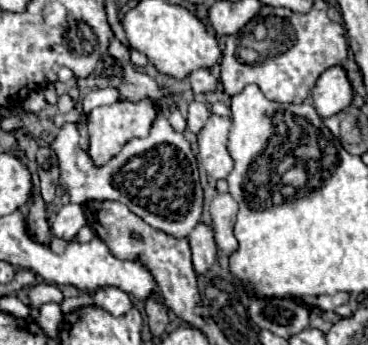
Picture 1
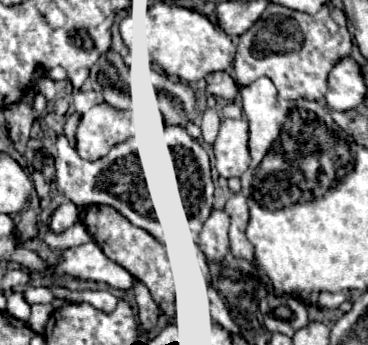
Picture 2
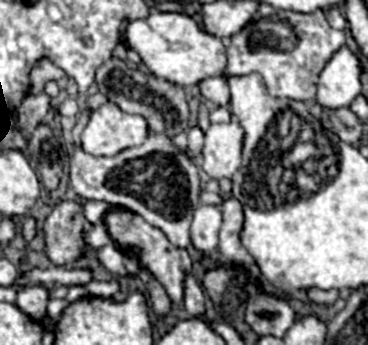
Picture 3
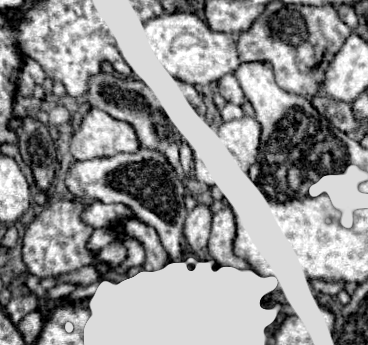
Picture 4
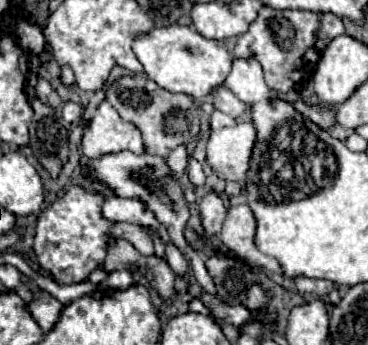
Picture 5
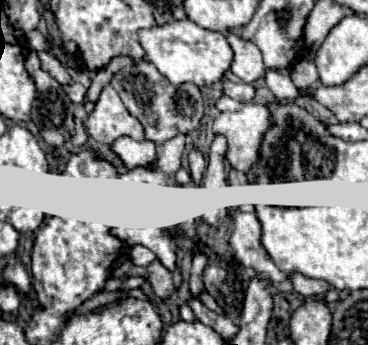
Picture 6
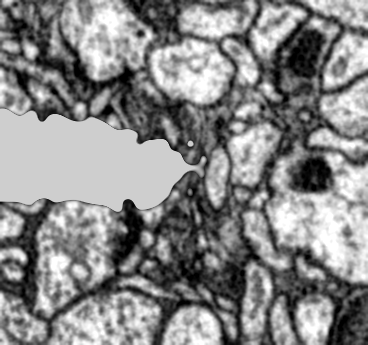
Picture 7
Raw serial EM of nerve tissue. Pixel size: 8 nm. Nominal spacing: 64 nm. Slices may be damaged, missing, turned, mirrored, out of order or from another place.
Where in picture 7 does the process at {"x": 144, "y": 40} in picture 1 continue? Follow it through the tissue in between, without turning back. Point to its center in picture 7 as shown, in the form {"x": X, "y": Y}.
{"x": 194, "y": 71}

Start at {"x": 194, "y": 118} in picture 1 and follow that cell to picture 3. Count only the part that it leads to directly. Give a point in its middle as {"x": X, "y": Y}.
{"x": 195, "y": 146}

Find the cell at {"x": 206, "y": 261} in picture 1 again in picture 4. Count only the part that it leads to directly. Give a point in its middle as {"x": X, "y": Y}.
{"x": 197, "y": 227}

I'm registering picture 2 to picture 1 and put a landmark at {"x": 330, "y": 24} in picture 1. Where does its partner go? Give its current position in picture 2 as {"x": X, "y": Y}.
{"x": 334, "y": 24}

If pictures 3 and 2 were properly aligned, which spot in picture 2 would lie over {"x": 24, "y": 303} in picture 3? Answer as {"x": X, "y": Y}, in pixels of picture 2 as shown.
{"x": 11, "y": 304}

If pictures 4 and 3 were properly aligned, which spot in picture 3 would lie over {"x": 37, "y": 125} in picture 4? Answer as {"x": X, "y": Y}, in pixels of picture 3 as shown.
{"x": 47, "y": 120}

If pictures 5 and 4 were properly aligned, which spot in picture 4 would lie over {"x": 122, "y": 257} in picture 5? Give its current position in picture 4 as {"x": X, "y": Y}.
{"x": 115, "y": 261}

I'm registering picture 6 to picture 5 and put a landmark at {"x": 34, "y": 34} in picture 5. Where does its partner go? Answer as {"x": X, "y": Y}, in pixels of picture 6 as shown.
{"x": 36, "y": 16}

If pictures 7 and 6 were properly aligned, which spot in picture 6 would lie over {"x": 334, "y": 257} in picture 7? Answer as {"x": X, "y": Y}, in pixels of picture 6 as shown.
{"x": 333, "y": 265}

